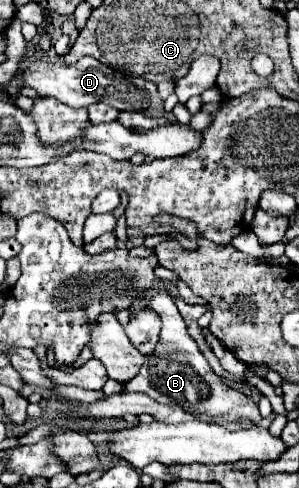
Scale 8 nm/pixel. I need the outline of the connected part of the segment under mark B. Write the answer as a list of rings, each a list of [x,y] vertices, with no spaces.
[[[152,289],[148,291],[148,307],[154,309],[162,317],[162,331],[160,331],[160,341],[154,351],[154,359],[146,359],[144,367],[140,369],[140,375],[136,379],[126,383],[128,393],[140,391],[152,397],[158,403],[164,405],[178,405],[184,411],[196,415],[196,417],[220,417],[226,421],[240,421],[240,419],[250,419],[254,423],[260,423],[260,411],[258,405],[252,397],[228,387],[208,365],[204,355],[200,353],[198,345],[194,339],[188,335],[186,325],[168,295],[168,291],[162,289]]]

